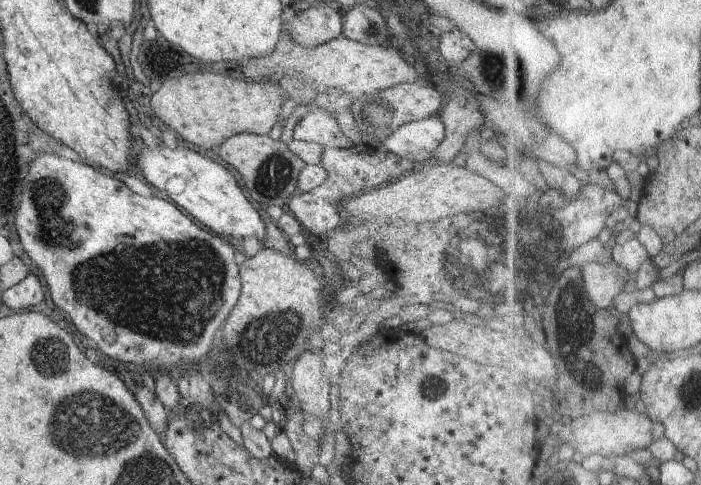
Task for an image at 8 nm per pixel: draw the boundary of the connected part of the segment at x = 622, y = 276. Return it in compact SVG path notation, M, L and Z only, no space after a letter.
M590 263L585 267L586 284L592 300L606 309L615 306L616 299L624 294L628 282L638 282L638 276L629 268L611 263Z

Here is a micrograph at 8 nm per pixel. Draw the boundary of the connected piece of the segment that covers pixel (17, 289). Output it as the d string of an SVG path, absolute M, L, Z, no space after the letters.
M30 273L24 280L4 291L4 304L10 310L26 311L44 300L44 292L40 280Z

